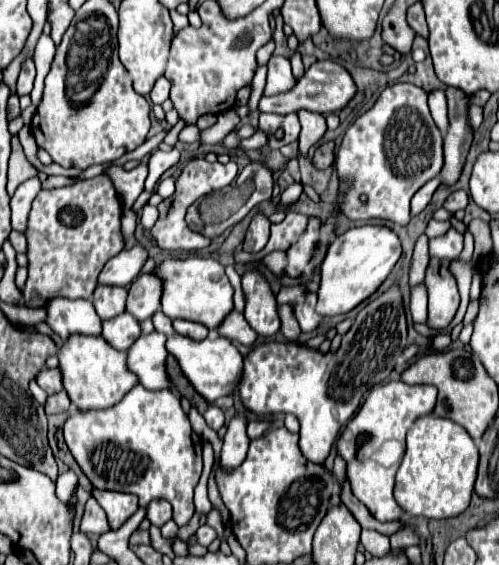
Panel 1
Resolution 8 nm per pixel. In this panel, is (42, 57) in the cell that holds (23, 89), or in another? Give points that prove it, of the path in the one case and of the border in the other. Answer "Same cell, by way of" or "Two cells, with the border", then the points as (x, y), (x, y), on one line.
Two cells, with the border (30, 57), (33, 59), (36, 70), (35, 81), (33, 84), (32, 92), (30, 94)

